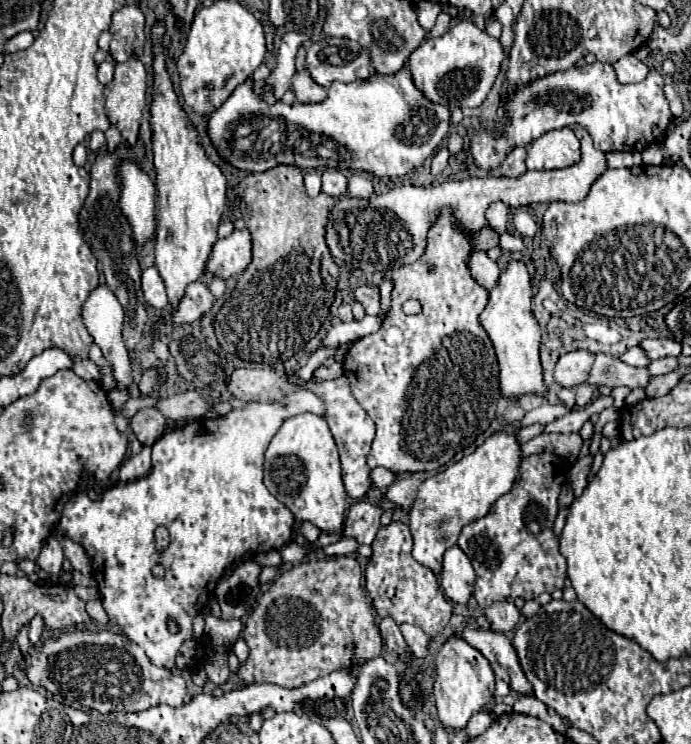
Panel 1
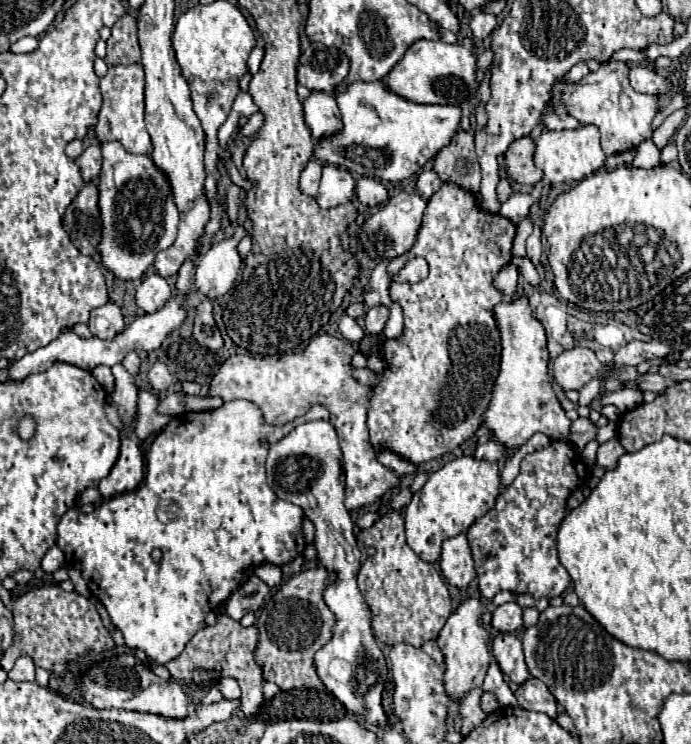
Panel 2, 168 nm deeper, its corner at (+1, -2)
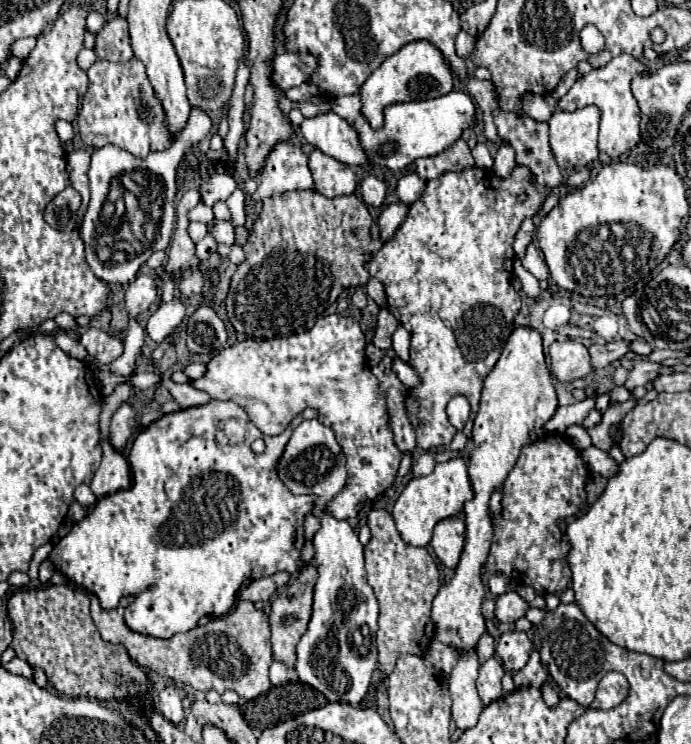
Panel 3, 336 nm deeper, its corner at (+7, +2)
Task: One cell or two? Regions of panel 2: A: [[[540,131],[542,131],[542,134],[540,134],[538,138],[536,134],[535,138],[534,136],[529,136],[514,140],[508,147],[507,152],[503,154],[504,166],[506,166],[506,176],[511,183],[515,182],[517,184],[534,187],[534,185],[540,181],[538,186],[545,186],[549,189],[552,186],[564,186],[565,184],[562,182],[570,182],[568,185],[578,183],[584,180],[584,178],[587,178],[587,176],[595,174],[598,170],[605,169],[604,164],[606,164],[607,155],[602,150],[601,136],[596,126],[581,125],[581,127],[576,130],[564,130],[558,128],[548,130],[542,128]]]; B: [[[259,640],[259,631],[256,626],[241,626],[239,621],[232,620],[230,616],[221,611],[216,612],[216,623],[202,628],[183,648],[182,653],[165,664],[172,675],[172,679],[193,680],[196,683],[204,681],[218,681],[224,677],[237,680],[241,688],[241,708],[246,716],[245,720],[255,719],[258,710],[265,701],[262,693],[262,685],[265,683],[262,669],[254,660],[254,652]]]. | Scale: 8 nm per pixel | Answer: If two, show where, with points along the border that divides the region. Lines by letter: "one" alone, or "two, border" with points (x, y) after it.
A: two, border (534, 138), (532, 160), (542, 173), (539, 180)
B: one

